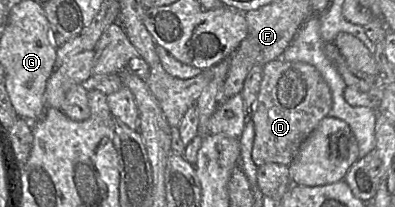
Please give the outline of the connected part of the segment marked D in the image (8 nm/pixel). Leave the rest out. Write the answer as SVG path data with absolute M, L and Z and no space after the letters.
M275 59L262 65L263 76L258 92L254 111L248 116L254 125L255 135L251 157L257 166L268 163L290 165L298 153L303 141L314 130L317 124L326 116L332 105L329 87L311 65L304 62Z

